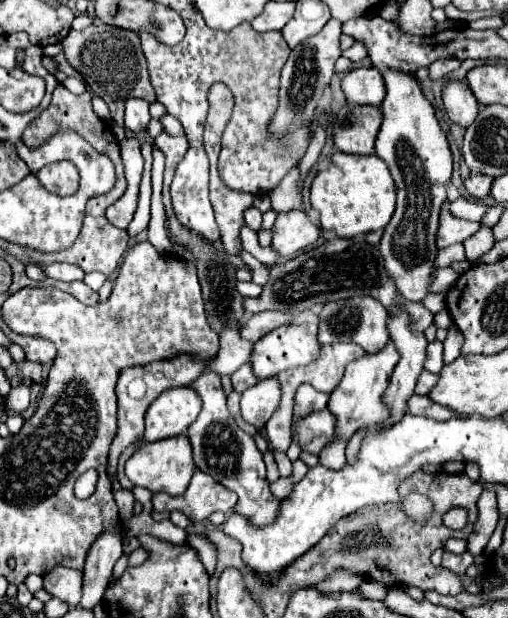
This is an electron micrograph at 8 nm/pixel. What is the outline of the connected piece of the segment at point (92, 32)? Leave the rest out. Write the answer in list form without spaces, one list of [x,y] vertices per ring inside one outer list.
[[[97,21],[83,31],[71,31],[61,45],[69,65],[85,79],[89,89],[107,103],[117,125],[123,127],[123,105],[129,97],[141,97],[149,103],[155,101],[155,91],[151,87],[151,81],[147,79],[147,65],[137,33],[109,27]]]

